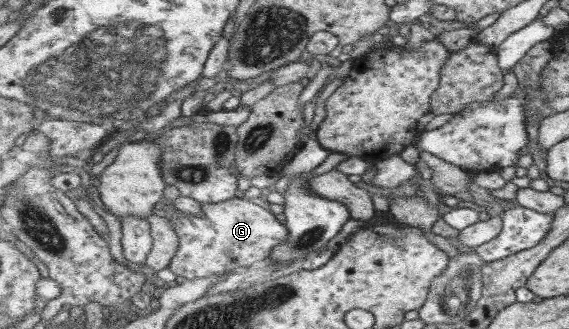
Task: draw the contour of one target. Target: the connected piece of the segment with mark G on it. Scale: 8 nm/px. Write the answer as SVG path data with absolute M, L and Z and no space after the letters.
M238 195L226 202L202 204L203 215L186 214L172 204L165 205L161 213L167 216L179 236L179 251L171 261L170 270L185 280L221 276L245 269L253 263L271 258L275 247L290 238L290 229L275 219L275 213L255 204L253 199Z

